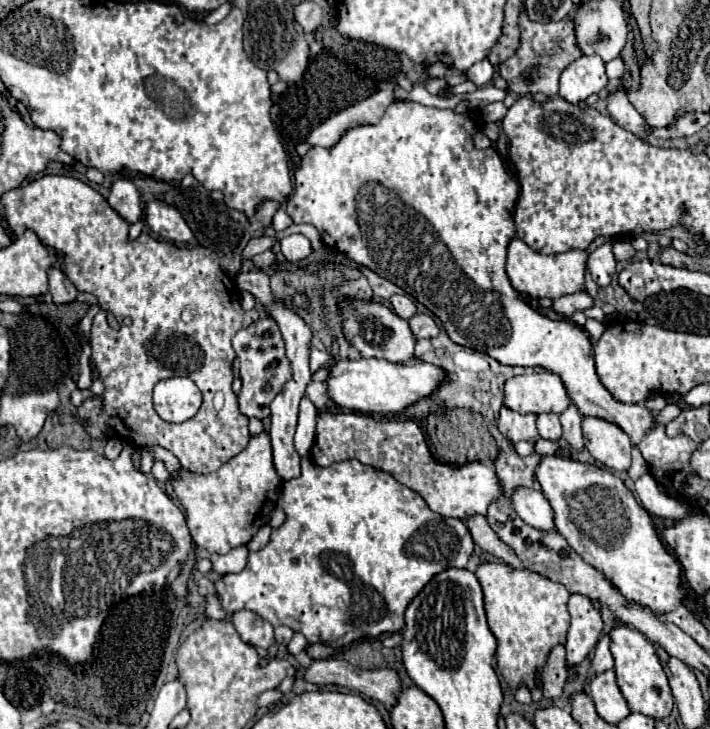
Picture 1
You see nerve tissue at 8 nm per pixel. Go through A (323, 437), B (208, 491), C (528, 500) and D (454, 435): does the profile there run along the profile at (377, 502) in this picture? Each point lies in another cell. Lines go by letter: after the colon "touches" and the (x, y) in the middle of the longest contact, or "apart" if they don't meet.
A: touches (394, 478)
B: touches (280, 492)
C: apart
D: apart

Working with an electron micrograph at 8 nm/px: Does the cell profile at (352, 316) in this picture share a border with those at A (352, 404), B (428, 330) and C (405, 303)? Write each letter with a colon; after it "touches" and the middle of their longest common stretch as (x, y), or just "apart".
A: touches (389, 361)
B: touches (411, 330)
C: touches (396, 313)

